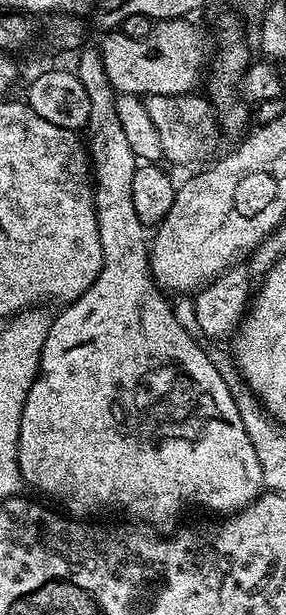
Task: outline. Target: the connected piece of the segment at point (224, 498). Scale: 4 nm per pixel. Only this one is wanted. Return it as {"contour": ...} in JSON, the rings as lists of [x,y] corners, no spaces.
{"contour":[[[91,49],[91,51],[78,52],[79,55],[79,67],[77,66],[77,74],[81,85],[85,85],[85,93],[89,93],[89,121],[85,128],[85,146],[87,148],[88,156],[91,160],[91,173],[93,176],[93,198],[95,200],[95,212],[97,213],[97,227],[98,232],[101,233],[101,253],[103,254],[103,268],[101,273],[97,277],[97,281],[93,281],[93,285],[89,285],[89,289],[85,289],[85,293],[81,293],[81,297],[74,299],[72,303],[66,304],[62,308],[63,311],[58,316],[57,314],[51,320],[51,328],[49,333],[45,337],[45,345],[41,349],[41,361],[39,362],[39,373],[35,376],[33,385],[29,389],[29,397],[25,397],[23,402],[23,416],[21,417],[21,425],[19,426],[19,472],[23,474],[23,483],[26,486],[36,487],[43,495],[48,495],[51,499],[56,499],[60,503],[58,506],[62,508],[64,512],[70,513],[75,517],[95,517],[98,511],[124,511],[127,515],[132,515],[132,520],[142,521],[147,525],[156,525],[155,523],[167,523],[170,519],[175,519],[179,515],[179,511],[183,511],[186,507],[204,507],[207,511],[219,511],[215,513],[234,513],[240,511],[242,507],[248,507],[251,502],[264,490],[262,481],[262,473],[260,462],[257,461],[256,450],[253,447],[249,436],[245,433],[245,427],[241,423],[241,416],[237,411],[237,405],[234,404],[233,395],[229,391],[229,385],[222,380],[221,373],[217,371],[217,366],[213,365],[213,361],[210,360],[208,355],[208,348],[203,348],[196,336],[185,333],[185,325],[181,325],[181,321],[177,321],[175,316],[175,308],[169,302],[167,303],[168,296],[164,294],[158,283],[151,276],[151,256],[149,254],[149,227],[148,224],[142,223],[137,218],[137,213],[133,206],[133,173],[137,166],[137,160],[133,153],[132,147],[129,145],[129,141],[125,137],[125,129],[121,129],[121,120],[117,117],[117,101],[115,96],[117,94],[115,87],[107,80],[107,74],[105,73],[105,65],[101,61],[98,50]]]}

